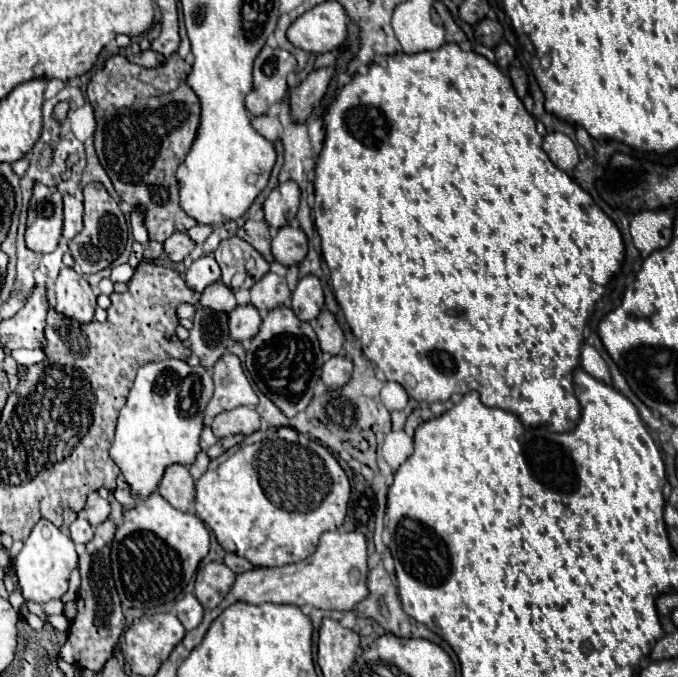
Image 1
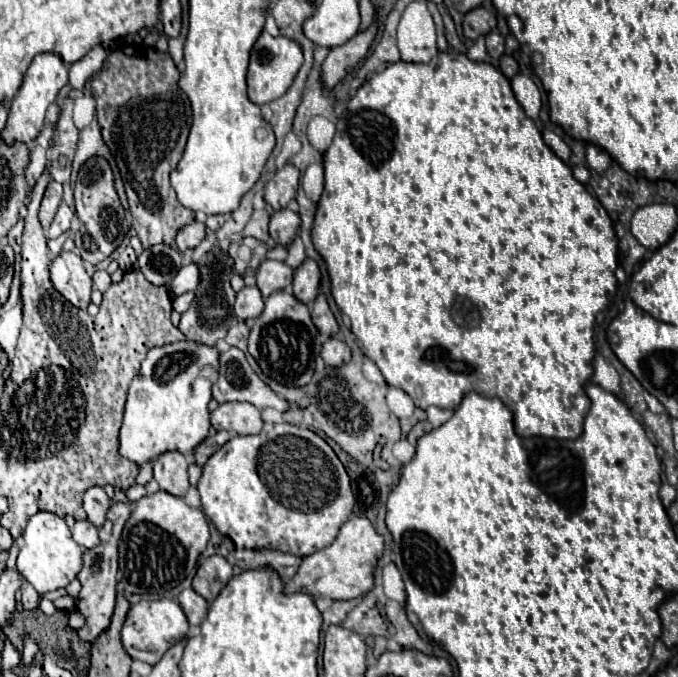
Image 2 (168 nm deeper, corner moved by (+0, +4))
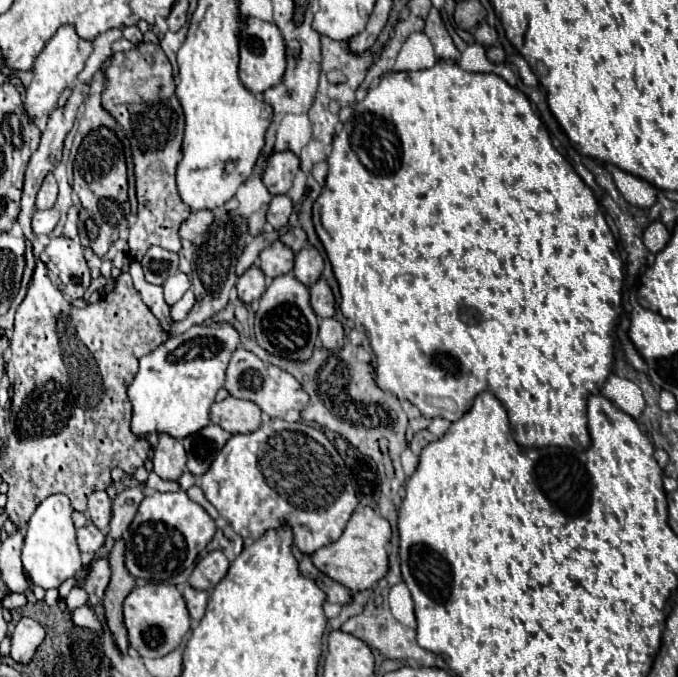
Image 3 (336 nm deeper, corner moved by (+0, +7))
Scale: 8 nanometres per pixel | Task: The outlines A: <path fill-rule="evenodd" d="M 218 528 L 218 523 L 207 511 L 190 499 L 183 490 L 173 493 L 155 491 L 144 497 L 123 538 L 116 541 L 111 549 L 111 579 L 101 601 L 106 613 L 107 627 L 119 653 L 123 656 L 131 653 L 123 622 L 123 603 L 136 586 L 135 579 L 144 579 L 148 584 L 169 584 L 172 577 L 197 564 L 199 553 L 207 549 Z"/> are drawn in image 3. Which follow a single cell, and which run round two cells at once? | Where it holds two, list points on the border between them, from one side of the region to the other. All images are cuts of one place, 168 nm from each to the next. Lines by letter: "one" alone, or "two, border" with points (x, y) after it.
A: two, border (123, 538), (124, 565), (127, 571), (135, 578)

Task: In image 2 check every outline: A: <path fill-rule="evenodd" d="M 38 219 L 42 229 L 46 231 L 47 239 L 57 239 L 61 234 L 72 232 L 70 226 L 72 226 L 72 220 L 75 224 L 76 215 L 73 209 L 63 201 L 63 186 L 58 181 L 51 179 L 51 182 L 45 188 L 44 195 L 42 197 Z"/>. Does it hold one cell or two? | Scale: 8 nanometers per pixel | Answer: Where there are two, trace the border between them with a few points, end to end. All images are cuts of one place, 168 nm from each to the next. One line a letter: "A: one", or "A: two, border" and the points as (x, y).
A: two, border (62, 200), (58, 204), (57, 210), (46, 231)

